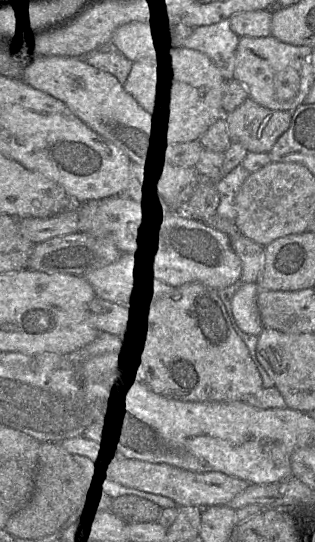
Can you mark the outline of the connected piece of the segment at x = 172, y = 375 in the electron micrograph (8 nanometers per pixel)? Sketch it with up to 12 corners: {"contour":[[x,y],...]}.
{"contour":[[201,282],[130,320],[149,387],[189,402],[263,388],[218,290]]}

